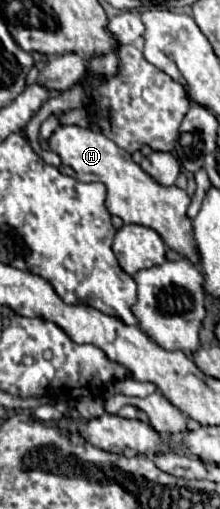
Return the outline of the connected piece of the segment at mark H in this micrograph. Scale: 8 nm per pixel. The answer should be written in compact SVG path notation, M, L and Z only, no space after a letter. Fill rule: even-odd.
M59 125L51 137L47 139L51 151L55 151L61 157L61 163L71 167L75 171L75 177L79 181L101 181L107 187L107 199L105 207L111 215L117 215L123 219L123 223L137 223L145 225L149 229L155 229L167 247L173 251L185 255L193 263L199 263L197 259L197 247L193 241L193 227L191 219L187 217L189 197L179 187L163 187L157 181L153 181L133 159L127 151L117 147L111 139L101 135L101 131L95 129L83 129L77 125Z

